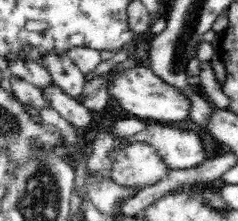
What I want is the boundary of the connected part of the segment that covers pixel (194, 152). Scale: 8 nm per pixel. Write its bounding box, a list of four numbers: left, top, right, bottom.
[134,123,206,169]

